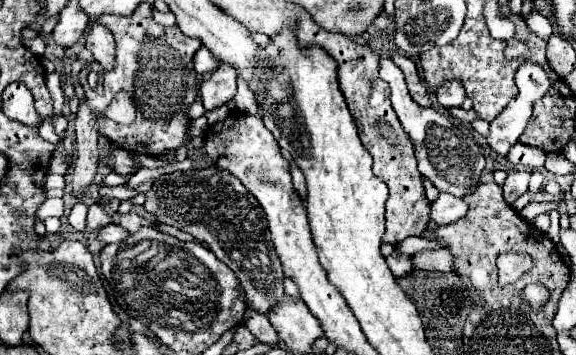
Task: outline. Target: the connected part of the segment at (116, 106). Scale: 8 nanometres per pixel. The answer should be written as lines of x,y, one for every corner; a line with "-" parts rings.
118,92
116,98
108,104
108,108
102,112
104,118
109,118
119,124
127,125
134,121
136,116
136,106
132,98
124,92

